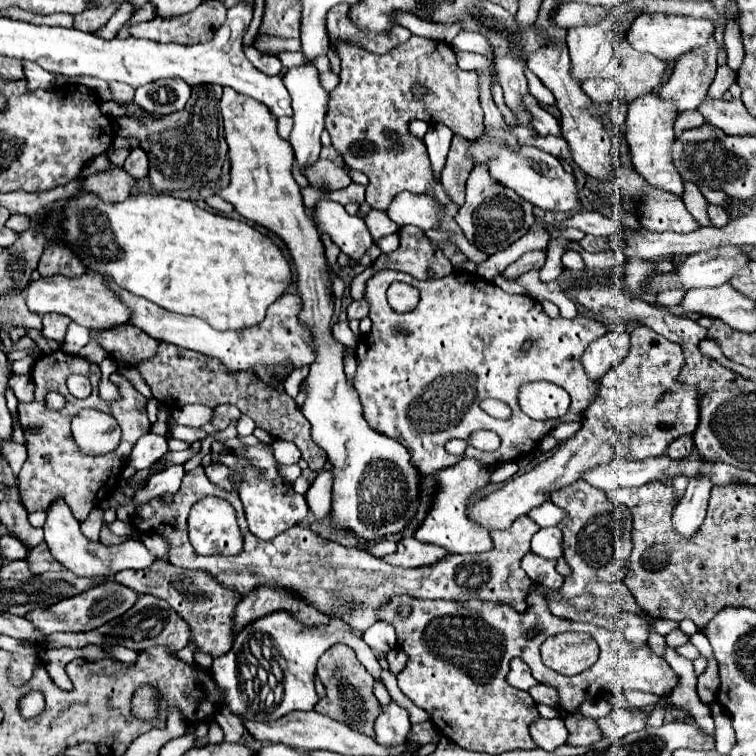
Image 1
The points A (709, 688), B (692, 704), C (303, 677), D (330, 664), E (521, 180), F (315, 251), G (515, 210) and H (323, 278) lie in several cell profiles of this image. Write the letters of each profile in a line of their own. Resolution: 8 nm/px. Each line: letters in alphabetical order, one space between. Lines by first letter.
A
B
C
D
E
F H
G

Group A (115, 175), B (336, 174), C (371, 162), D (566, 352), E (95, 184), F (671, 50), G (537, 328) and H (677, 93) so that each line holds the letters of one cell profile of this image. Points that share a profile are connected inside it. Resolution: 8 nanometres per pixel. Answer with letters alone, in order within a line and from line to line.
A E
B
C
D G
F
H

